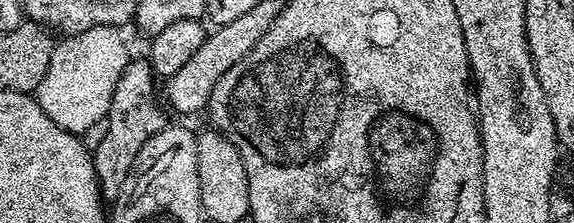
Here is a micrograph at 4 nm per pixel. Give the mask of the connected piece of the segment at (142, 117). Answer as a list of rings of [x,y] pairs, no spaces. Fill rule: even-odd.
[[[145,58],[127,62],[124,73],[120,77],[120,81],[116,83],[116,93],[112,93],[112,105],[110,112],[106,114],[104,120],[104,128],[106,132],[102,135],[102,140],[98,143],[98,148],[93,148],[92,158],[94,161],[94,172],[96,173],[96,181],[98,189],[102,192],[103,200],[113,201],[117,199],[120,189],[124,185],[124,177],[128,177],[128,169],[132,169],[132,161],[136,161],[136,153],[140,153],[140,149],[144,149],[144,141],[148,141],[152,137],[156,137],[156,133],[160,133],[168,125],[167,108],[164,106],[163,100],[158,99],[154,94],[159,94],[160,87],[156,84],[156,76],[149,62]]]

